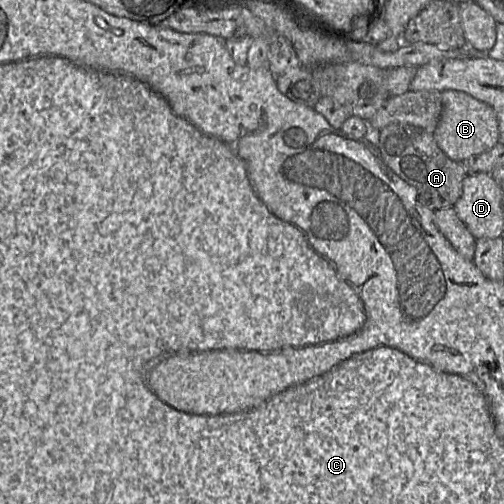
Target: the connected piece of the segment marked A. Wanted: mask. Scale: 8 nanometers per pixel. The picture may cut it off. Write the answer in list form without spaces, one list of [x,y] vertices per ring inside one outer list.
[[[391,123],[379,129],[377,147],[386,166],[413,186],[433,211],[453,207],[462,194],[467,164],[450,159],[437,145],[434,134],[423,128]]]

